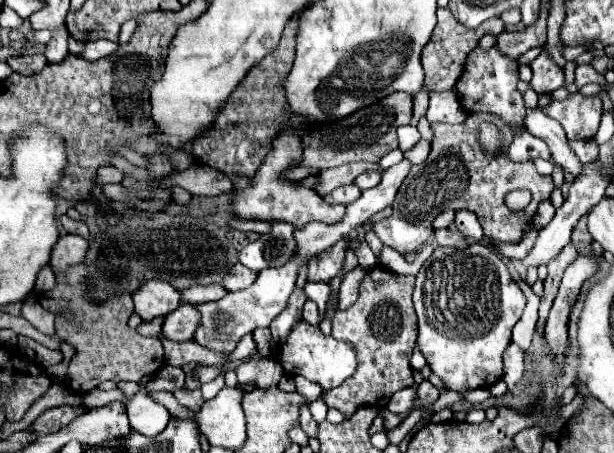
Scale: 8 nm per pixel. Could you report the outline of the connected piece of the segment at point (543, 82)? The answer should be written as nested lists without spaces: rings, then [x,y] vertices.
[[[546,49],[530,63],[532,67],[532,79],[530,79],[530,87],[538,93],[538,95],[550,95],[552,91],[560,89],[564,85],[564,73],[562,69],[550,61]]]

